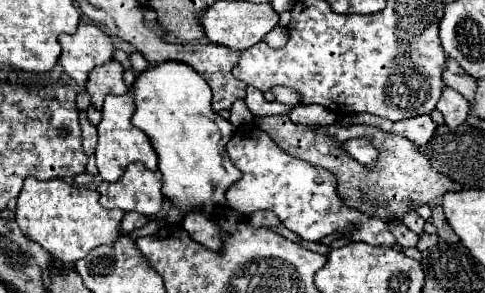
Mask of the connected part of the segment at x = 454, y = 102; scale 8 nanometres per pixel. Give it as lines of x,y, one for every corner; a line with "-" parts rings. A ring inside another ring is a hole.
451,87
443,89
443,95
441,95
439,103
437,103
437,109
443,113
447,127
459,127
469,117
467,99
463,99
461,93
457,93

